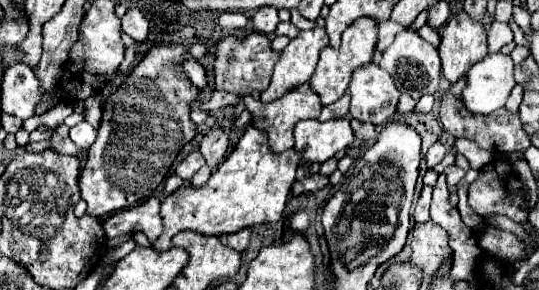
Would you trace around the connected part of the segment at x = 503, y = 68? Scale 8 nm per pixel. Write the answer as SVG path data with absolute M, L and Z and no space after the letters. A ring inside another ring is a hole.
M489 53L471 67L463 103L471 113L487 115L505 105L513 85L513 59L503 53Z

